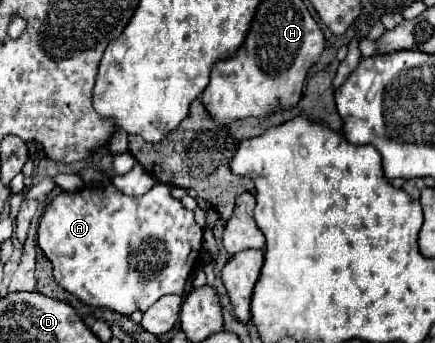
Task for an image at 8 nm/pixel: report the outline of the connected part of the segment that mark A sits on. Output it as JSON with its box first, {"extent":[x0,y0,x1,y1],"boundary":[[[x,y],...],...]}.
{"extent":[38,182,202,316],"boundary":[[[156,182],[152,186],[150,192],[142,194],[142,196],[126,196],[122,194],[114,184],[110,186],[104,186],[104,188],[82,188],[82,190],[76,190],[76,192],[60,192],[48,206],[48,210],[44,212],[44,216],[40,218],[40,224],[38,224],[38,246],[42,248],[42,252],[46,254],[46,258],[52,262],[52,270],[54,270],[54,278],[56,278],[56,284],[64,290],[68,290],[70,294],[78,296],[84,304],[88,306],[98,306],[98,308],[108,308],[108,310],[114,310],[118,314],[124,314],[124,316],[130,316],[134,310],[138,312],[146,312],[158,298],[166,296],[166,294],[178,294],[182,296],[184,294],[184,288],[186,288],[186,282],[188,282],[188,274],[190,270],[194,268],[196,264],[196,258],[202,250],[202,228],[196,224],[194,220],[194,212],[192,210],[186,210],[180,200],[172,198],[170,196],[170,188],[168,184],[162,184],[162,182]]]}

